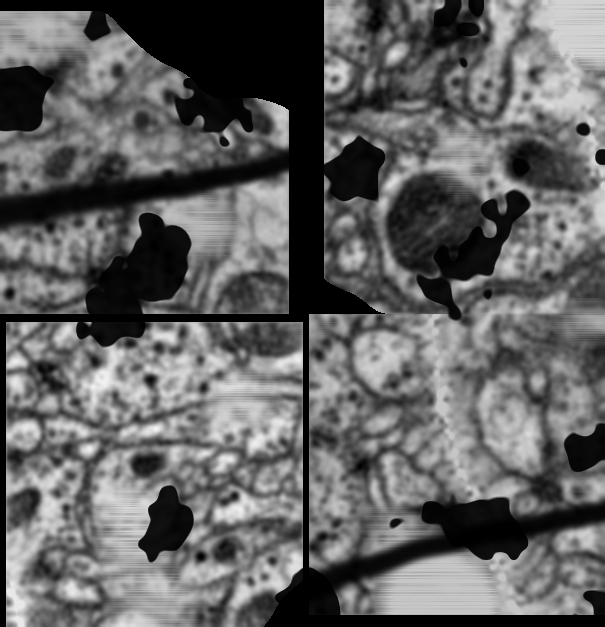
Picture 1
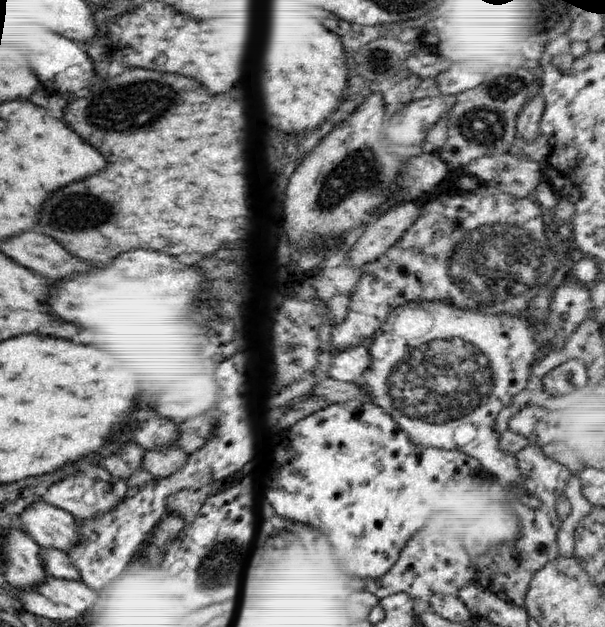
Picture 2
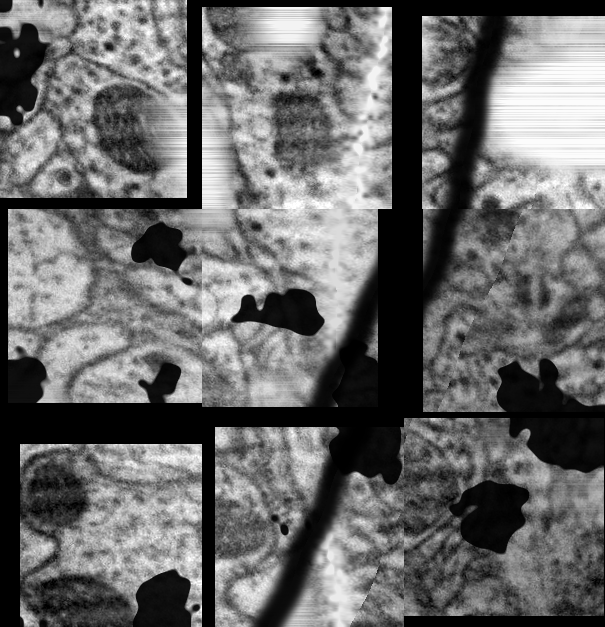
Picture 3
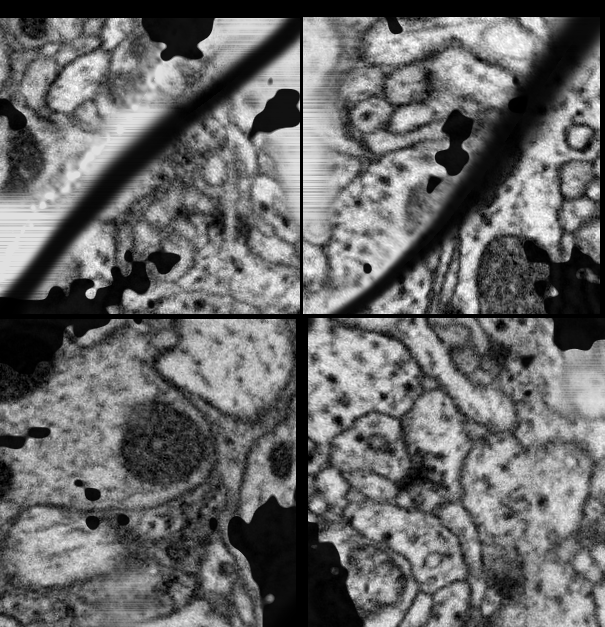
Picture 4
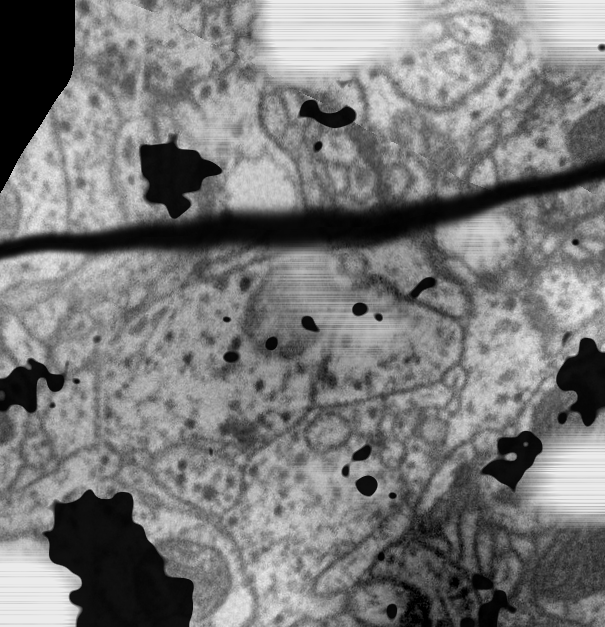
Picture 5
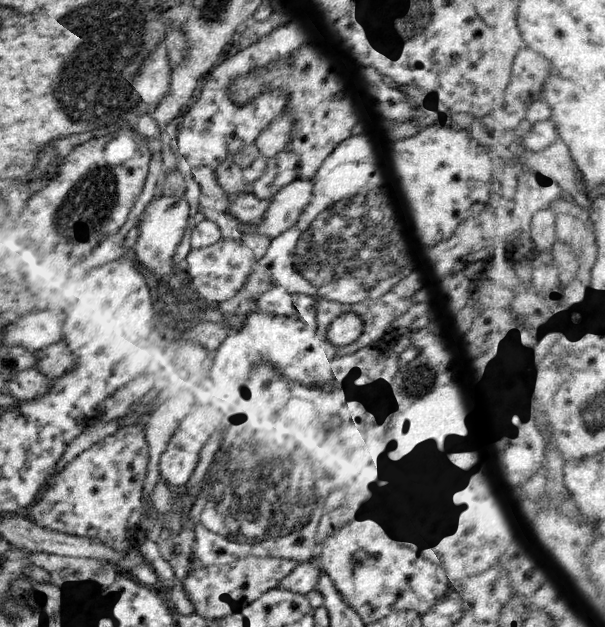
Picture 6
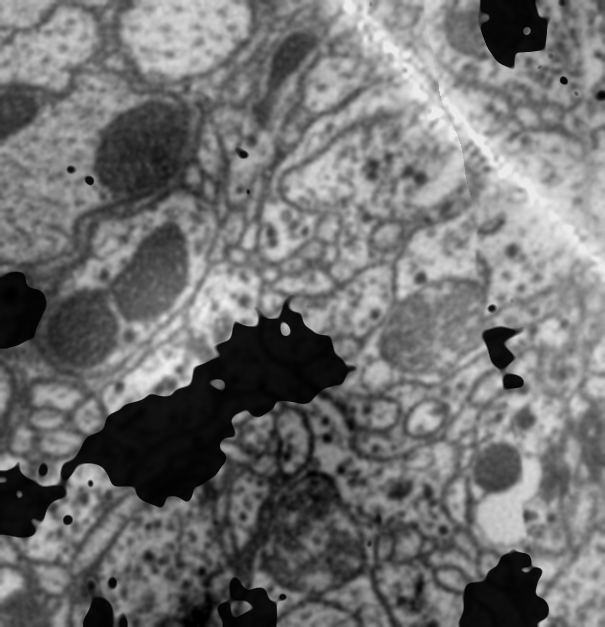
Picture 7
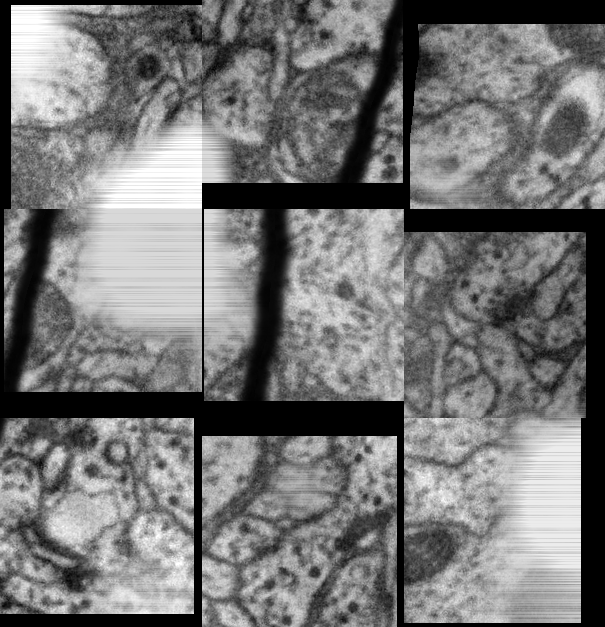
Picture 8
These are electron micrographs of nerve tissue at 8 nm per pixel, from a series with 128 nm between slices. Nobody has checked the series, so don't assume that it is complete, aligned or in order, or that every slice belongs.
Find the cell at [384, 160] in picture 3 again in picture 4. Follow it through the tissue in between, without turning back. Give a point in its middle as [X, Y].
[380, 490]

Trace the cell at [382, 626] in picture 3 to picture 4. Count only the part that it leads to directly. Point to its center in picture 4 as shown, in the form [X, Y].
[79, 82]

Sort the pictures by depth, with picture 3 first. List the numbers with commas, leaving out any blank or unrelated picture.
3, 4, 2, 8, 6, 7, 5, 1

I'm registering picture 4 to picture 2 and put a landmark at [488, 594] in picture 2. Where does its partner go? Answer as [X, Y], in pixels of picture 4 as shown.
[418, 481]

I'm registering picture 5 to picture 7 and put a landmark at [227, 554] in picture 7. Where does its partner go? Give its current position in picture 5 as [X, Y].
[505, 163]

